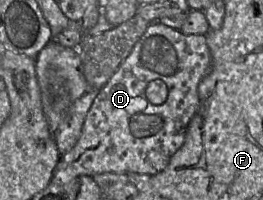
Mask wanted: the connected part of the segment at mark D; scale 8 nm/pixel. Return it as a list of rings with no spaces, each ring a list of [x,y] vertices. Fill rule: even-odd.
[[[160,22],[150,23],[130,54],[99,90],[85,116],[78,141],[70,151],[61,155],[50,183],[66,184],[82,175],[94,176],[102,173],[134,172],[152,176],[164,170],[170,158],[184,143],[188,124],[199,106],[198,85],[211,64],[212,58],[205,35],[185,35]],[[156,79],[165,82],[168,89],[167,98],[160,105],[149,103],[145,97],[148,83]]]

